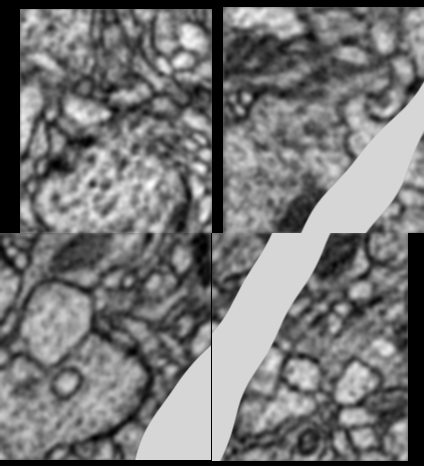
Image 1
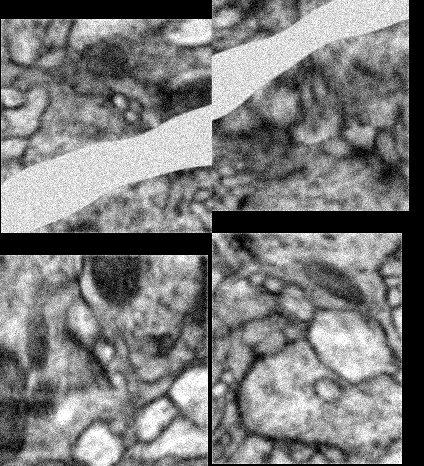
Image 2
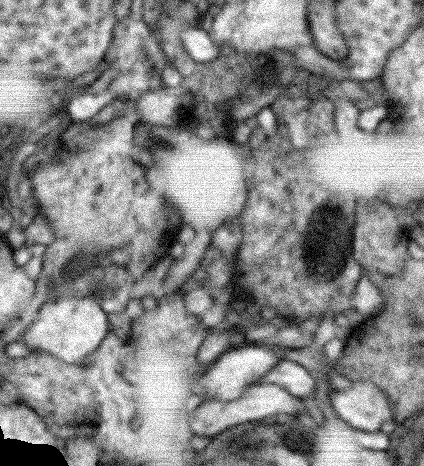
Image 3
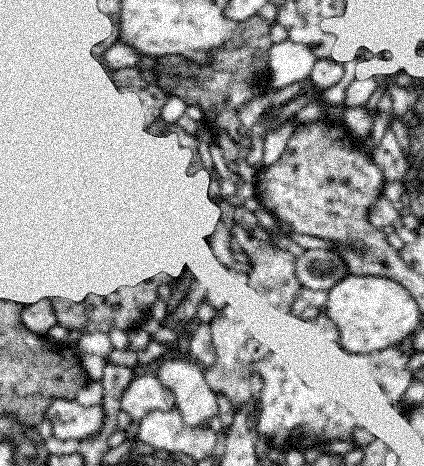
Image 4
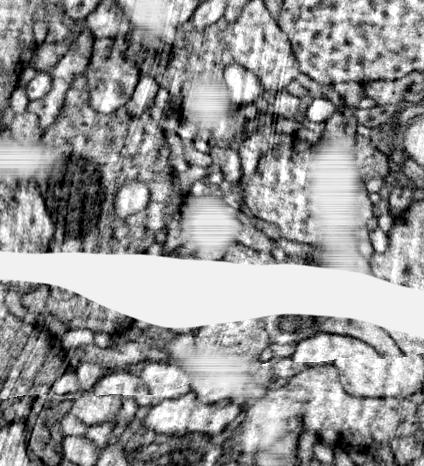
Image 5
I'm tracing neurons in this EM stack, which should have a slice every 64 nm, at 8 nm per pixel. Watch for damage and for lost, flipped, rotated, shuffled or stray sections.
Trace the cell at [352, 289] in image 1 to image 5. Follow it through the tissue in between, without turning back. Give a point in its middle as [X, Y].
[38, 302]

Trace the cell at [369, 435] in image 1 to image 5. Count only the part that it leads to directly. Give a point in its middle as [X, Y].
[81, 451]

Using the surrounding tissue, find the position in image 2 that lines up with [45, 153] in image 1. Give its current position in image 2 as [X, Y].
[402, 156]

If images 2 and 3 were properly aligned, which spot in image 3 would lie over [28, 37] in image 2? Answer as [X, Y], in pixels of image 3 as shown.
[366, 50]

